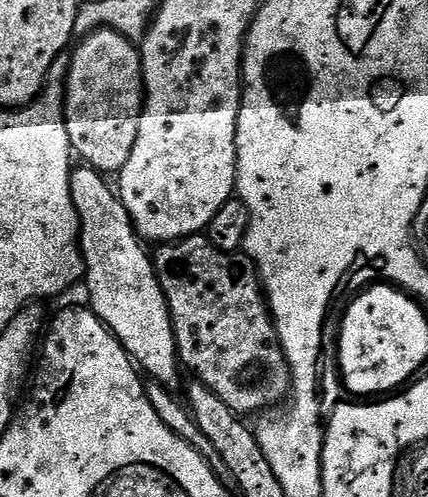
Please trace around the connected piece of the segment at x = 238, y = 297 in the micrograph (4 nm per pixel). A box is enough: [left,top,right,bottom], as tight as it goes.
[153,235,293,415]

